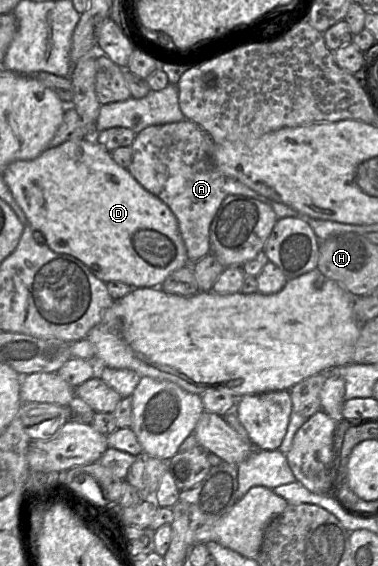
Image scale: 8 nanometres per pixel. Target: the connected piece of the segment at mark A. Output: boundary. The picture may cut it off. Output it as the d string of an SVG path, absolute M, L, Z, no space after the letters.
M190 120L152 125L136 133L130 145L132 161L128 172L175 215L189 264L210 251L210 225L227 196L226 177L213 162L214 141L208 132Z

